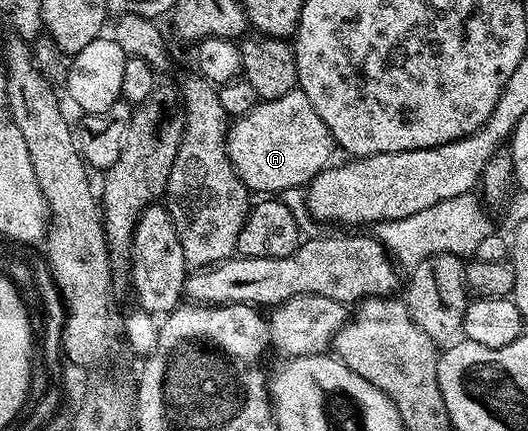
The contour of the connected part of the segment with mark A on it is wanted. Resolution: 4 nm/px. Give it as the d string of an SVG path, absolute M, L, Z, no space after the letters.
M294 89L274 99L258 101L246 115L238 115L232 120L225 148L229 150L229 160L233 162L235 173L245 182L250 192L288 193L304 188L320 171L330 166L329 159L335 152L335 144L323 117L315 113L315 105L307 101L307 93Z

